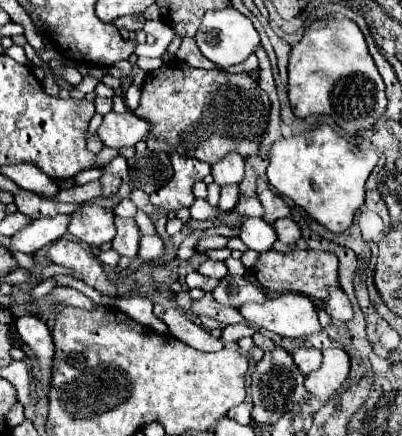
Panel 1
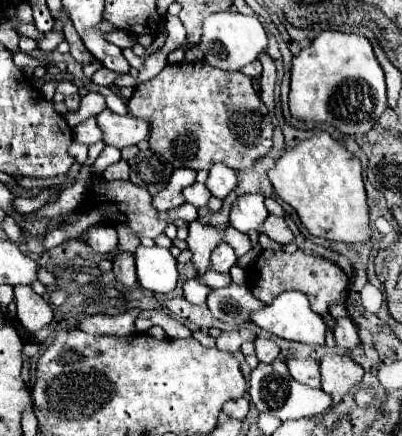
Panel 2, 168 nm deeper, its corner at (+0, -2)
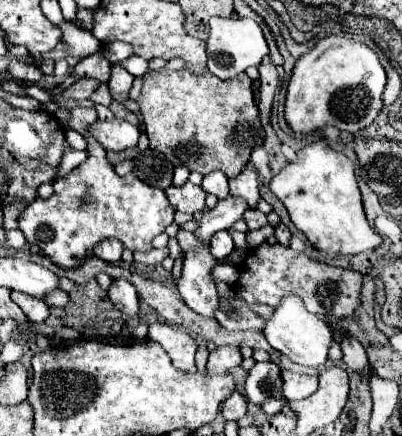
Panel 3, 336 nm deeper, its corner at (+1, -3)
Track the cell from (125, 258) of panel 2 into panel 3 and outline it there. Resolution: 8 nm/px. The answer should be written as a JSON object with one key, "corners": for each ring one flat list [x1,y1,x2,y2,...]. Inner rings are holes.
{"corners":[[125,278,113,280,107,296,115,304,115,308,121,310,125,316,129,316,129,318,137,316,137,312,139,312,139,296,137,296,133,284,129,284]]}

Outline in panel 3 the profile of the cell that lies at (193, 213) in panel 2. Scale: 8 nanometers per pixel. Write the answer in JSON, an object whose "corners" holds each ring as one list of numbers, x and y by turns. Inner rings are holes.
{"corners":[[89,128,85,140,89,150,87,160,67,176,55,180,49,198,35,198,19,216,19,230,27,242,37,244,61,268,79,266,93,252,95,244,105,238,117,238,131,252,147,252,153,238,173,222,175,214,161,188,147,186,135,174,117,176]]}

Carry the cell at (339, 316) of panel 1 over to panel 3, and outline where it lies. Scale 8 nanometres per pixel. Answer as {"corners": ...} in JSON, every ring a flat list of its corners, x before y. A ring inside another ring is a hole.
{"corners":[[345,336,343,342,341,342,341,348,343,348,343,364,349,370,359,372,363,376,367,376,371,372,369,362,367,362,367,354,365,354,365,348,355,338]]}

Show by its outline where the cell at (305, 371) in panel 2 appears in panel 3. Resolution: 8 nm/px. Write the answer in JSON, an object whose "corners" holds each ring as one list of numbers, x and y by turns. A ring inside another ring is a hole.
{"corners":[[281,372,283,378,283,396,291,400,303,400,311,396,317,390,317,378,311,376,301,376,295,372]]}

